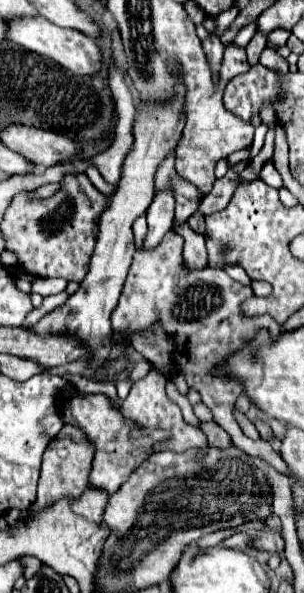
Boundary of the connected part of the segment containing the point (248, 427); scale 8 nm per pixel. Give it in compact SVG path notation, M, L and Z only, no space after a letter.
M234 411L236 413L236 421L240 423L240 427L242 427L242 431L244 431L244 435L248 435L250 439L254 439L254 441L258 441L260 439L260 433L258 433L258 429L254 427L254 423L252 421L248 421L248 417L246 415L240 415L238 411Z

